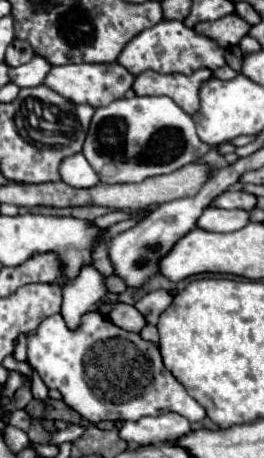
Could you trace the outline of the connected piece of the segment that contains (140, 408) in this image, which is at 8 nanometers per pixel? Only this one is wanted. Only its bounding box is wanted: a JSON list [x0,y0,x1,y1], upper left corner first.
[27,313,205,423]

